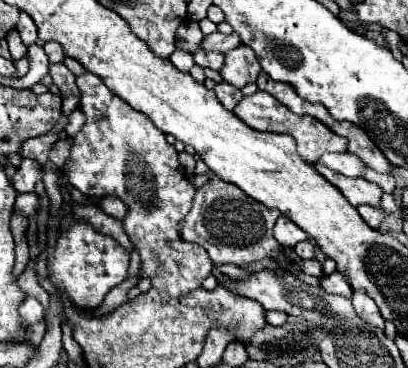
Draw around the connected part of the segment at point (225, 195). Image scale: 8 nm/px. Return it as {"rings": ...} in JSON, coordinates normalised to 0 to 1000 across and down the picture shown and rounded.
{"rings":[[[515,476],[515,486],[480,514],[471,568],[446,601],[446,649],[495,666],[525,720],[569,715],[578,726],[598,726],[623,709],[642,709],[647,698],[672,698],[672,688],[691,682],[691,666],[667,639],[686,584],[691,579],[681,568],[647,563],[578,503],[544,492],[534,476]]]}

